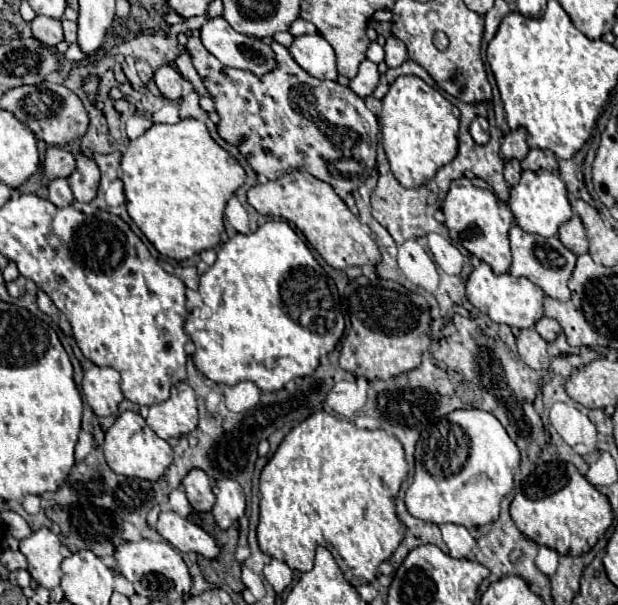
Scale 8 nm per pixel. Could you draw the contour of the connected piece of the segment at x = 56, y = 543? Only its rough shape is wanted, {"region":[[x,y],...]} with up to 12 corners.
{"region":[[47,527],[21,539],[31,577],[47,589],[61,581],[61,541]]}

